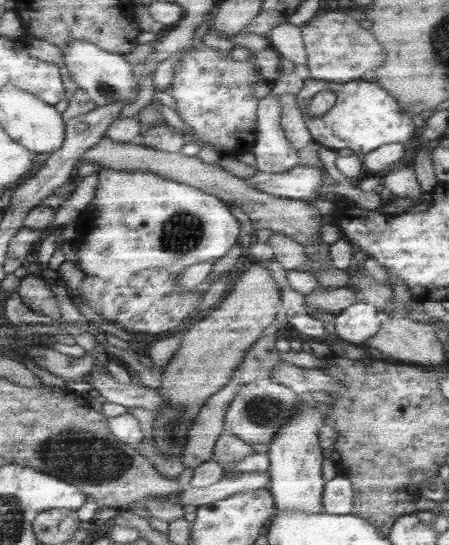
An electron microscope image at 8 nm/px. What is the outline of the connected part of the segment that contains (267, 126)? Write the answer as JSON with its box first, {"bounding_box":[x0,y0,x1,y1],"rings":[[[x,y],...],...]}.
{"bounding_box":[252,95,299,174],"rings":[[[269,95],[260,100],[257,122],[258,140],[252,154],[258,170],[277,174],[299,165],[297,149],[289,142],[282,127],[280,95]]]}

